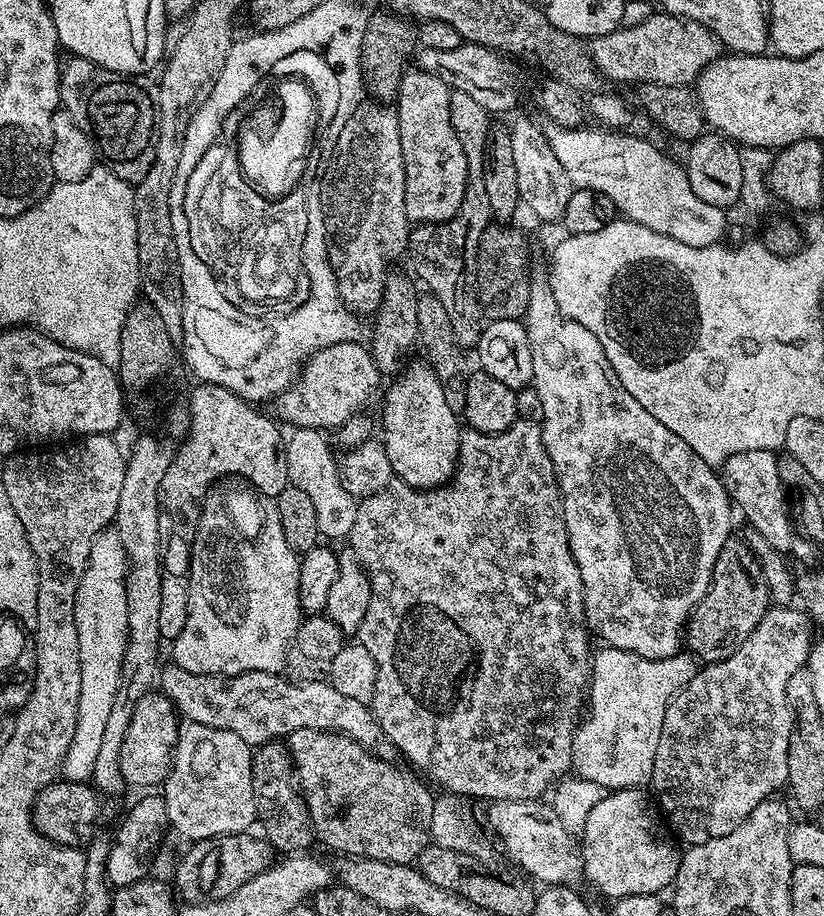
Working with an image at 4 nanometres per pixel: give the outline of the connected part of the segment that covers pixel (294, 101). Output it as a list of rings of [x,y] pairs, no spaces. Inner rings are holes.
[[[300,79],[278,80],[271,86],[255,93],[256,105],[249,110],[235,146],[240,156],[240,173],[248,185],[259,196],[276,202],[301,187],[300,179],[310,165],[314,147],[312,135],[318,132],[317,103],[311,89]]]

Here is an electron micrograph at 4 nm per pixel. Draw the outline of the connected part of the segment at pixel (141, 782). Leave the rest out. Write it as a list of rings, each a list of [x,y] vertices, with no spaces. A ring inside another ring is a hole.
[[[149,690],[134,706],[134,718],[130,718],[130,730],[126,730],[126,738],[122,742],[120,769],[125,785],[140,790],[152,790],[163,785],[172,767],[172,754],[176,747],[178,735],[178,713],[172,701],[159,690]]]

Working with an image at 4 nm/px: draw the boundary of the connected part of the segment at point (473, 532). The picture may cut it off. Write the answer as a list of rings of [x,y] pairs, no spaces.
[[[517,419],[504,432],[461,431],[460,457],[447,484],[421,490],[393,482],[378,494],[363,497],[356,509],[358,518],[354,518],[350,551],[358,558],[372,587],[370,610],[366,610],[366,618],[362,618],[358,642],[370,650],[378,670],[376,693],[372,695],[370,707],[383,739],[389,740],[413,764],[413,769],[421,768],[416,770],[429,781],[437,780],[444,790],[457,797],[473,796],[483,802],[539,801],[544,791],[548,792],[573,771],[572,747],[576,730],[582,723],[580,707],[583,709],[586,704],[594,655],[593,649],[588,649],[590,629],[584,613],[582,574],[570,550],[560,483],[554,474],[554,462],[550,462],[550,454],[546,454],[541,425]]]

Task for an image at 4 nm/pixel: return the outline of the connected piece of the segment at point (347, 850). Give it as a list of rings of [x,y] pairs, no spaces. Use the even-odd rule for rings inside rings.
[[[316,728],[294,730],[286,738],[288,751],[292,753],[292,763],[296,769],[298,783],[308,805],[312,819],[314,836],[332,852],[340,852],[341,857],[361,856],[367,860],[381,860],[395,864],[412,864],[419,861],[420,852],[432,840],[432,815],[434,795],[419,775],[411,771],[403,772],[384,760],[379,760],[369,749],[363,748],[341,732],[320,732]]]

